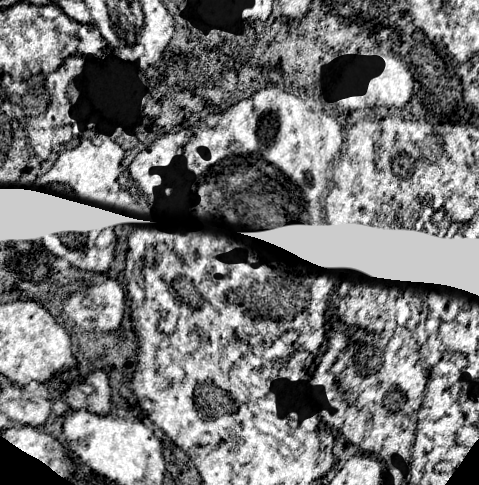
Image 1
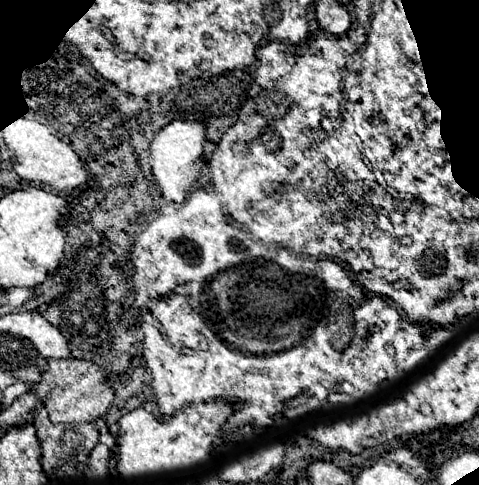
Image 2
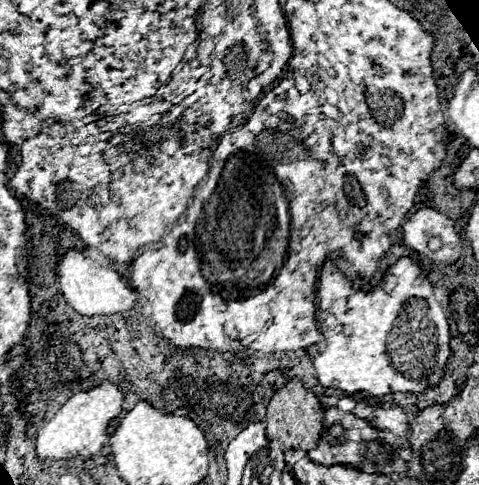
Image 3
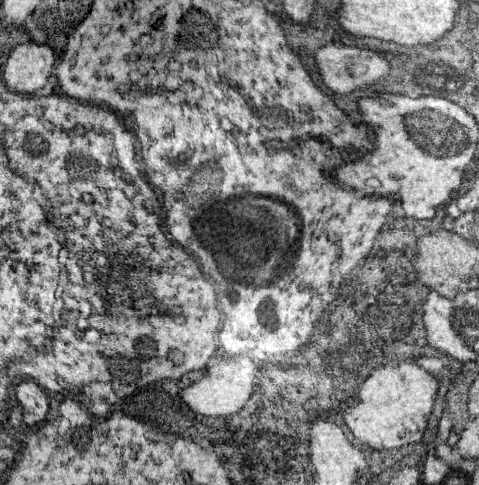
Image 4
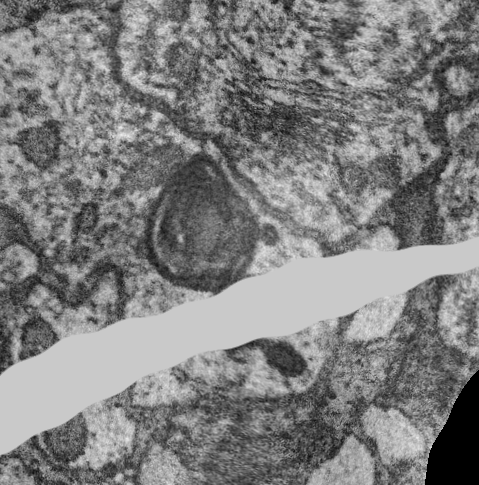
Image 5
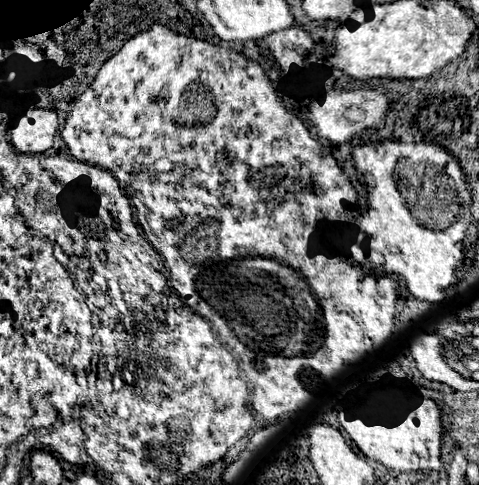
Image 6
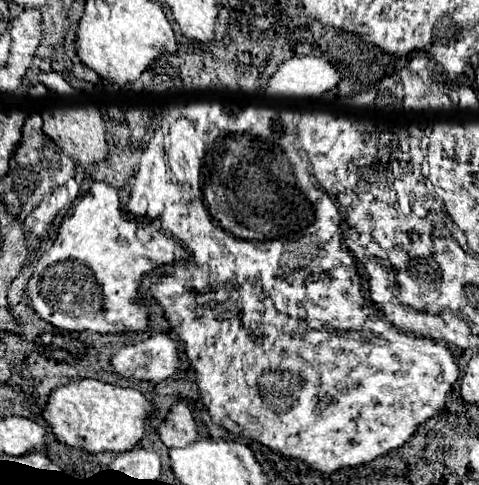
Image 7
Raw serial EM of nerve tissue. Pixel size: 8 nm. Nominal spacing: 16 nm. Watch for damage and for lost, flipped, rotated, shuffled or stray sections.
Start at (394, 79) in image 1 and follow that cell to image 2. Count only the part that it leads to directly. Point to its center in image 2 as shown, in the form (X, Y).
(174, 152)

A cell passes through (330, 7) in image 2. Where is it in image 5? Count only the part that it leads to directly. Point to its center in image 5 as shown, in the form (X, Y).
(461, 82)

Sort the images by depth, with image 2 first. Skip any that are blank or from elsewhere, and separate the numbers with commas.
2, 4, 7, 6, 3, 5, 1

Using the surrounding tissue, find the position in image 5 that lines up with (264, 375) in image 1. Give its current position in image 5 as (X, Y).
(100, 126)

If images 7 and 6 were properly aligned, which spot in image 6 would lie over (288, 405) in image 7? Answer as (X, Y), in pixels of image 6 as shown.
(189, 87)

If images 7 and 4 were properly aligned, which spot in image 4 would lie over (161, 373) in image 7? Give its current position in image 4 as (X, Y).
(327, 53)

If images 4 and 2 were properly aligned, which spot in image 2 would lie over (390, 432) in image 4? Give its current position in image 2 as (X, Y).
(11, 212)

